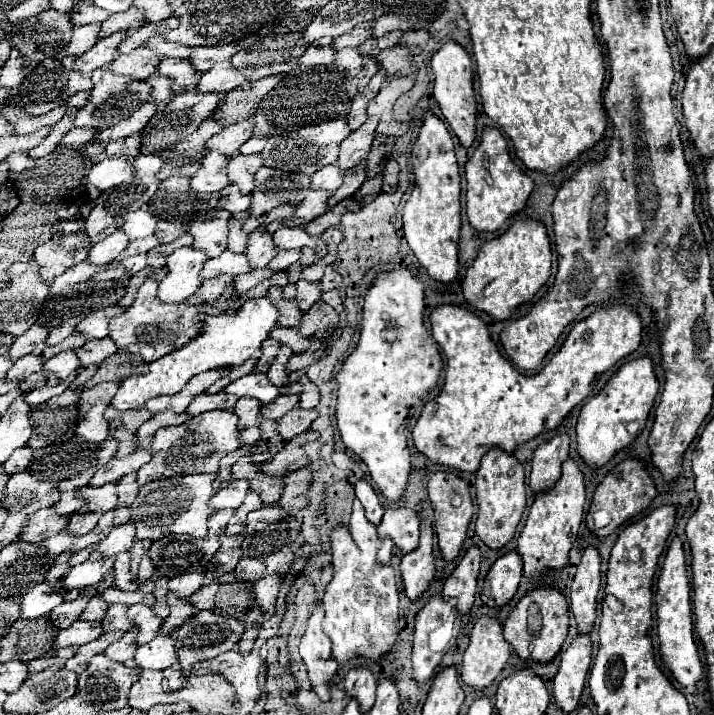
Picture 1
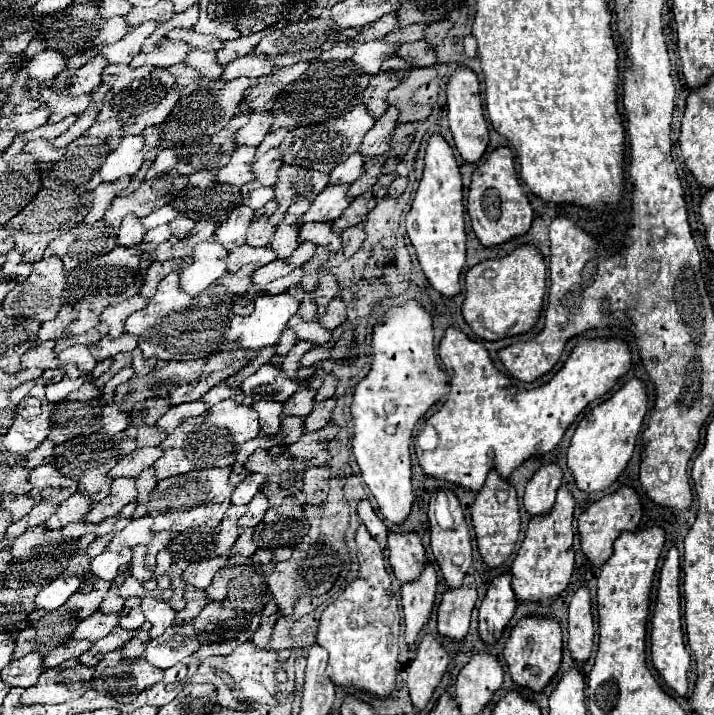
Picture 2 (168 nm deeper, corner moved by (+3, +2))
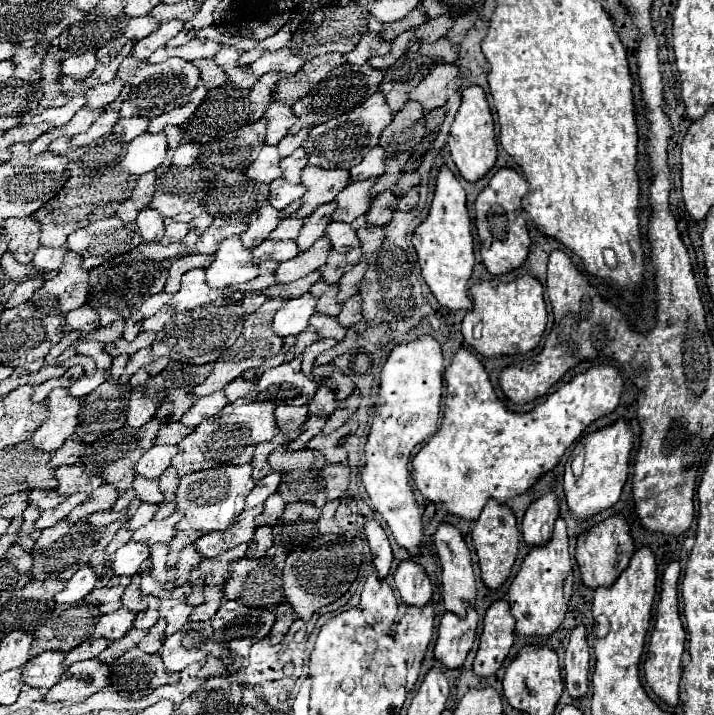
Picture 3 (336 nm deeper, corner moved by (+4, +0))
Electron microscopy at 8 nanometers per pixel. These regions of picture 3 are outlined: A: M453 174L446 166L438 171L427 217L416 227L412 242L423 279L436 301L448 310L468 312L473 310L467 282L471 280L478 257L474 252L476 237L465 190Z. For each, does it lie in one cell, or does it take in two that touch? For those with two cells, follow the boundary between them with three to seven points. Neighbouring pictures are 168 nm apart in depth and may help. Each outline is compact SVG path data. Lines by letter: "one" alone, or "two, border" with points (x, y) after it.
A: one

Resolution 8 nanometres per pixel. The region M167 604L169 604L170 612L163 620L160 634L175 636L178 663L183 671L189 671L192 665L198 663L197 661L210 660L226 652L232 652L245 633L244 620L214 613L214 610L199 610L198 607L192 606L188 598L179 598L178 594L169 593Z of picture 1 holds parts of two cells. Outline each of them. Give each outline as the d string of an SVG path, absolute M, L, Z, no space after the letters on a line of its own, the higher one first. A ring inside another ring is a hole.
M169 593L167 597L170 612L166 619L163 620L163 626L160 629L160 634L167 636L175 636L176 631L190 619L191 616L198 614L198 607L192 606L188 598L179 598L178 594Z
M200 610L198 614L191 616L179 630L176 631L176 651L178 651L178 663L183 671L189 671L197 661L205 661L222 656L226 652L232 652L246 626L244 620L235 619L229 615L214 613L214 610Z

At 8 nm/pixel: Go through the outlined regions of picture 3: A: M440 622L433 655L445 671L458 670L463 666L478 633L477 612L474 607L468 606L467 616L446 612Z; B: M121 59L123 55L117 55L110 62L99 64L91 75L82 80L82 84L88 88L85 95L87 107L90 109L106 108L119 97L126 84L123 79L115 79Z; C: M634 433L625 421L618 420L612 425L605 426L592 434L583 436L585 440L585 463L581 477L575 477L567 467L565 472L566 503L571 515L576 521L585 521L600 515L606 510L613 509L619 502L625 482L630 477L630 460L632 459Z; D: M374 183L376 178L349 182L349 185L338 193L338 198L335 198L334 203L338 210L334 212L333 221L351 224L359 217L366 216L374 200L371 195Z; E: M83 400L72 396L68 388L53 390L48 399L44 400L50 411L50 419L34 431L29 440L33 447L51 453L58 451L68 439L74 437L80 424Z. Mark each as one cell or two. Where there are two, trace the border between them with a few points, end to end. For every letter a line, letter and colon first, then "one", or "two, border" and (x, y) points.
A: one
B: two, border (114, 78), (101, 82), (88, 88)
C: one
D: one
E: one

